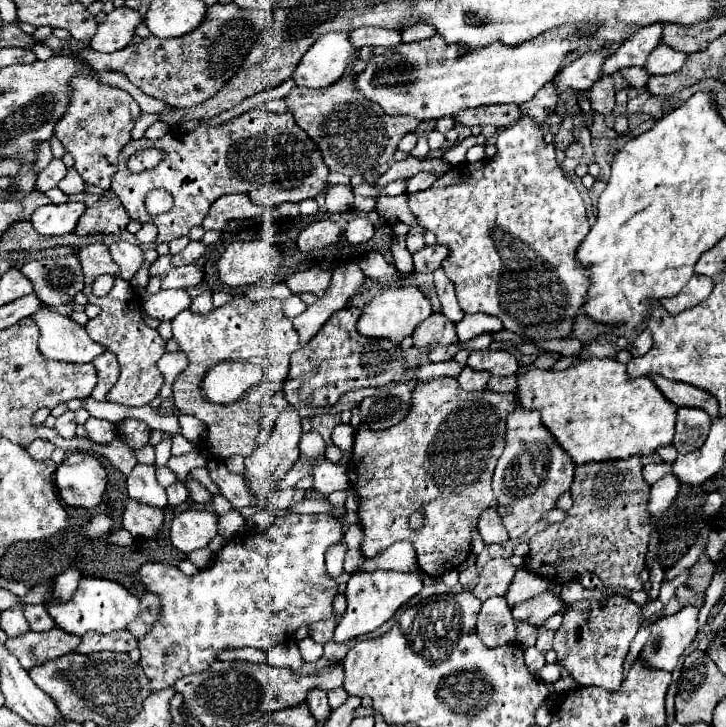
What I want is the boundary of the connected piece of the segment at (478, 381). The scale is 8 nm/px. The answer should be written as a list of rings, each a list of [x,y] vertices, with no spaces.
[[[466,367],[466,369],[462,369],[462,373],[456,381],[458,381],[460,389],[464,389],[464,391],[482,391],[482,389],[486,389],[488,379],[490,379],[490,373],[476,373]]]

